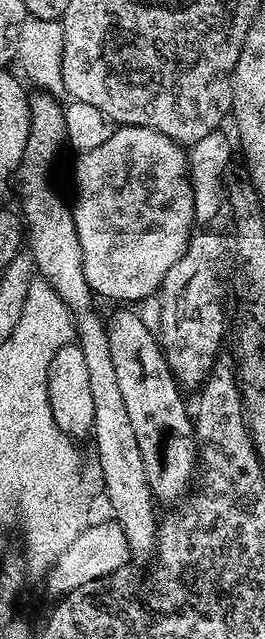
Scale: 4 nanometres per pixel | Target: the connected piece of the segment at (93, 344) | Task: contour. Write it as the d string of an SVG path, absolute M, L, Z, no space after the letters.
M39 92L40 94L33 93L28 103L28 111L32 113L32 123L28 129L28 146L24 150L24 161L22 163L22 174L24 170L24 183L20 186L20 206L18 205L19 213L22 215L24 220L24 228L26 231L26 250L27 253L31 254L32 262L36 265L36 274L48 281L50 288L54 288L54 292L58 292L58 296L68 305L68 309L72 311L74 315L74 334L80 342L78 342L78 348L82 352L82 356L86 360L86 376L88 377L88 383L90 384L90 396L94 400L94 420L92 421L92 428L90 431L91 437L96 437L96 458L100 461L100 474L104 477L104 494L108 497L108 506L112 509L111 517L115 522L120 525L122 532L126 532L126 544L128 545L129 551L133 555L136 554L148 554L151 555L156 549L156 531L158 529L158 514L152 511L152 502L154 503L154 495L150 484L146 480L146 468L142 464L142 452L138 452L138 439L134 436L134 428L130 425L130 416L126 416L126 403L122 401L122 392L118 389L118 376L114 373L114 360L110 360L110 340L108 339L108 328L105 321L101 318L96 318L96 314L92 310L88 310L92 306L94 301L94 295L90 284L86 280L86 272L84 271L84 265L82 264L82 246L78 244L78 234L74 228L74 222L72 220L72 211L69 203L64 202L64 198L59 194L58 191L52 187L52 165L56 162L56 153L60 150L60 142L65 141L64 136L64 106L61 105L57 99L53 98L51 94L47 92Z

